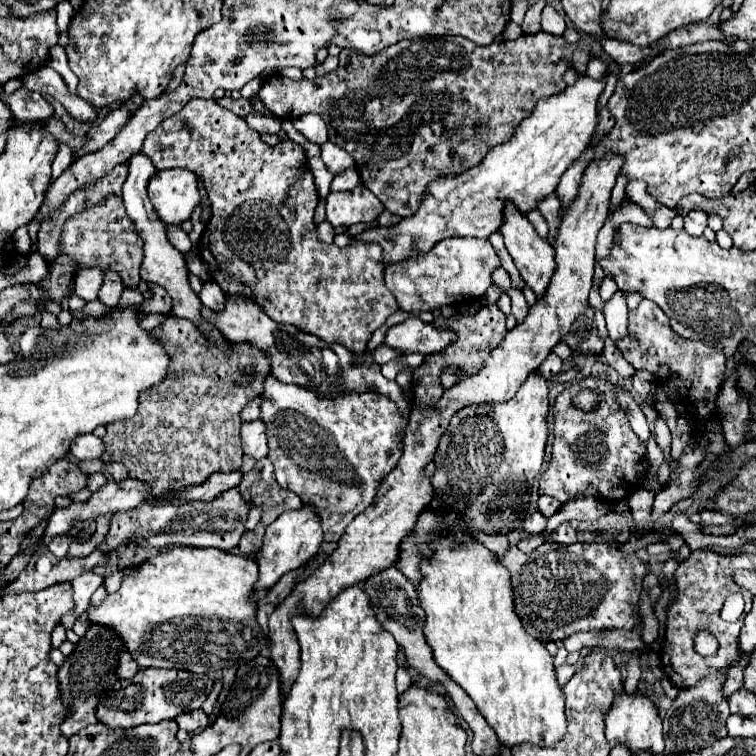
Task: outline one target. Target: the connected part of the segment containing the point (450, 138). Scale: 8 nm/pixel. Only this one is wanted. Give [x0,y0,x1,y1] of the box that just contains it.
[257,32,591,216]

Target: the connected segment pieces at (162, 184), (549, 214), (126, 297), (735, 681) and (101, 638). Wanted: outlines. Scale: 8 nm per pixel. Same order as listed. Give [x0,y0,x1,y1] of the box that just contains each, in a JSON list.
[[147,168,201,226],[537,194,561,244],[115,288,145,310],[725,658,749,696],[59,626,121,738]]

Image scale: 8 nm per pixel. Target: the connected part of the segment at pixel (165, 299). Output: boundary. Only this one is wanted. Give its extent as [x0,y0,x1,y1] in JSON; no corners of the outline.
[143,286,171,316]

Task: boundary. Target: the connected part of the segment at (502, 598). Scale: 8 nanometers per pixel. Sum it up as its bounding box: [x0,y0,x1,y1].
[415,526,567,746]

